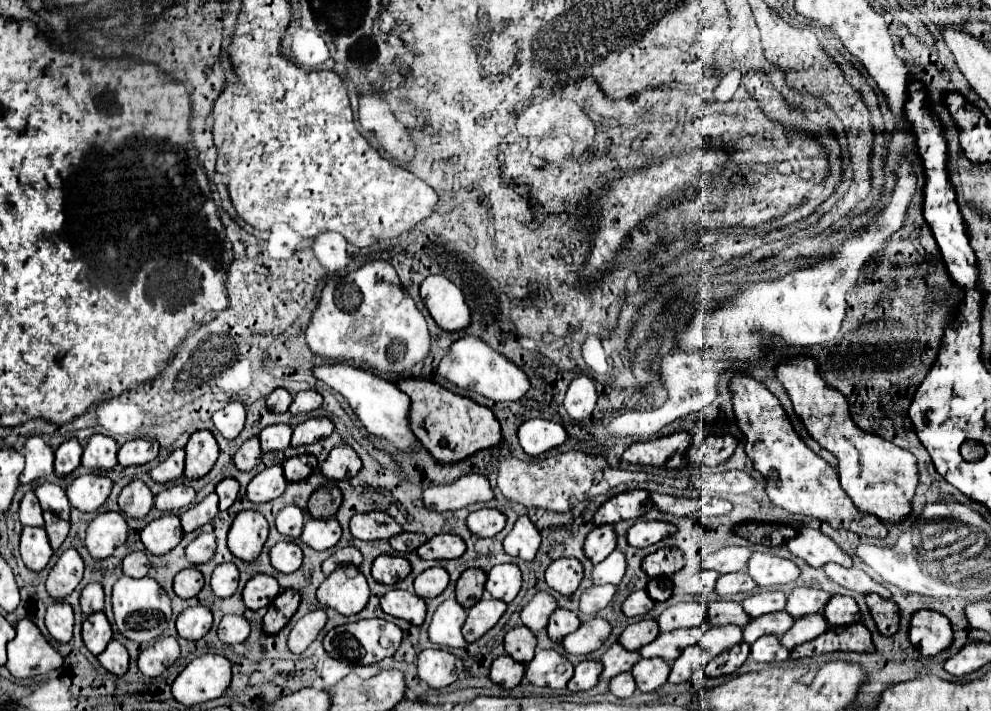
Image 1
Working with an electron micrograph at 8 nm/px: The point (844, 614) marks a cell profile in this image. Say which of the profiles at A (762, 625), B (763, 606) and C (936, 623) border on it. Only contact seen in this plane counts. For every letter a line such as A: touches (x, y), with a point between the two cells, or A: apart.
A: apart
B: apart
C: apart

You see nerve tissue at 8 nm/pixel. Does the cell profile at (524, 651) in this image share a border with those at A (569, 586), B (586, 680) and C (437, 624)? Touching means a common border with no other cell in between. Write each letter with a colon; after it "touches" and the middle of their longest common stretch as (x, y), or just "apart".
A: apart
B: apart
C: apart

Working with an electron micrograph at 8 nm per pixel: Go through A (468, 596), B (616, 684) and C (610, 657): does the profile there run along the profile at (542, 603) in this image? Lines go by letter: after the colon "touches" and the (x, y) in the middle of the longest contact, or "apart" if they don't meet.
A: apart
B: apart
C: apart

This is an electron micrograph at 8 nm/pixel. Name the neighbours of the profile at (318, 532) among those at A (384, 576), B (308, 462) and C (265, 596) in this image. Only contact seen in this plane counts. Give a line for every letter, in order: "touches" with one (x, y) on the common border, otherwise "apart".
A: apart
B: apart
C: apart

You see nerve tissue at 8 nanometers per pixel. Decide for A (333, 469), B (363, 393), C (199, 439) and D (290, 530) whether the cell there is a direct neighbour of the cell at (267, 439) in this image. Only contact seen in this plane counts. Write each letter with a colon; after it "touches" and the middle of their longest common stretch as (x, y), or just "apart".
A: apart
B: apart
C: apart
D: apart

